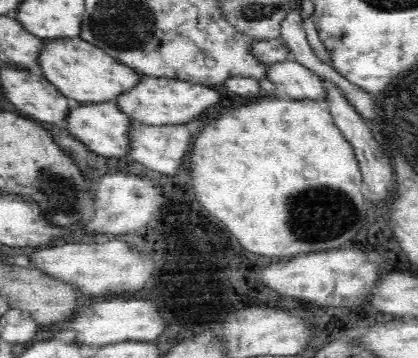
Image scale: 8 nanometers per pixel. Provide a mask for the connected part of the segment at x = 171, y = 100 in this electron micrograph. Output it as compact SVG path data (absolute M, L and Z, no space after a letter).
M143 76L139 87L124 93L118 106L134 121L147 126L176 126L198 120L206 110L222 102L222 94L208 86L178 79Z

